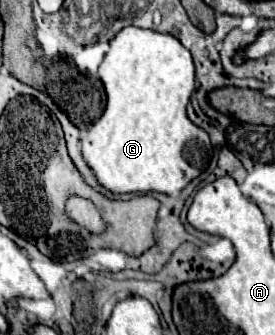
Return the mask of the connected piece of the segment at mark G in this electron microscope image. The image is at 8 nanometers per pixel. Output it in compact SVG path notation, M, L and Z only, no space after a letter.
M137 26L123 28L109 42L109 52L99 66L99 80L105 86L105 110L83 136L81 152L103 188L113 194L163 192L175 196L209 166L213 152L209 134L195 126L185 112L195 86L195 66L189 50L175 36Z

